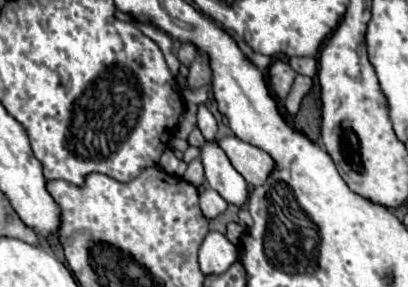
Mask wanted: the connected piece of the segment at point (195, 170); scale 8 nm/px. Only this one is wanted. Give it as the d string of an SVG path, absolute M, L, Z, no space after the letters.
M198 157L188 163L188 169L184 173L184 179L190 181L192 185L196 185L196 187L204 181L204 167L202 167L202 161Z

